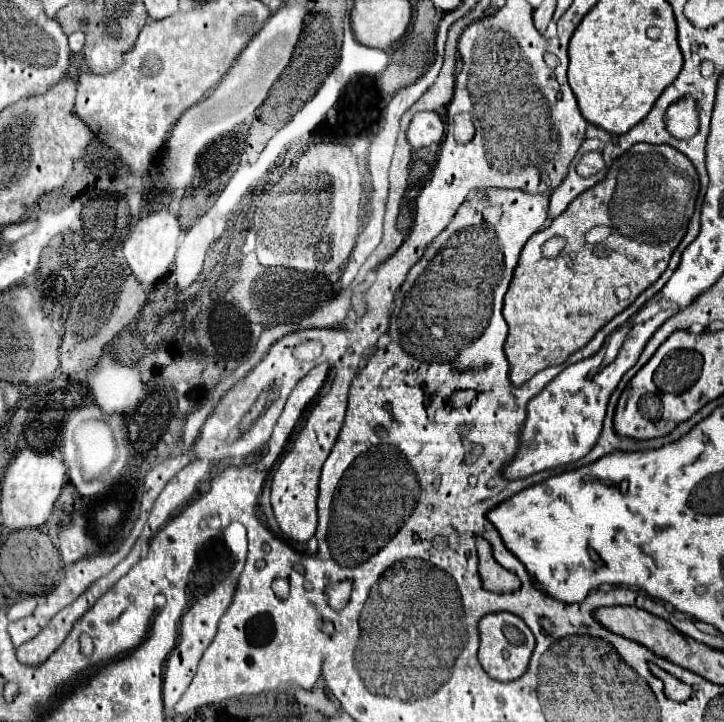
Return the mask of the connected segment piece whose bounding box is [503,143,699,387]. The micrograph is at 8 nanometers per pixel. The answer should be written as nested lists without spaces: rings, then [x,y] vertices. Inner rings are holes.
[[[637,143],[613,161],[603,181],[599,181],[593,189],[587,189],[587,193],[579,195],[567,207],[565,213],[561,213],[557,219],[551,221],[549,227],[535,233],[535,237],[527,241],[527,245],[521,251],[503,305],[503,317],[509,325],[505,357],[509,361],[509,379],[515,387],[523,385],[535,373],[551,365],[561,365],[571,353],[587,345],[605,323],[609,323],[615,315],[625,311],[637,299],[637,295],[641,295],[649,285],[653,285],[661,277],[661,273],[667,269],[673,249],[681,243],[681,239],[687,233],[689,219],[695,211],[697,195],[697,171],[681,151],[667,145]],[[597,225],[611,227],[611,235],[597,245],[589,245],[585,241],[585,233]],[[553,237],[563,237],[565,247],[559,251],[557,257],[547,259],[543,255],[543,245]],[[617,287],[627,287],[629,297],[619,299],[615,293]]]

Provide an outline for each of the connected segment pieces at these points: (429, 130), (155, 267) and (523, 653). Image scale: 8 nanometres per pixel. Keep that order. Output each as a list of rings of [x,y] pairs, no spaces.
[[[433,111],[417,113],[407,129],[407,139],[413,145],[413,149],[439,145],[443,141],[443,135],[445,135],[445,123]]]
[[[165,209],[149,215],[149,217],[143,217],[137,221],[137,225],[133,227],[131,235],[127,237],[127,241],[123,243],[123,255],[125,255],[125,261],[127,265],[131,267],[135,279],[147,289],[149,285],[157,283],[159,279],[163,279],[169,269],[171,269],[171,263],[173,263],[173,257],[175,257],[175,251],[177,251],[177,243],[179,243],[179,221],[175,215],[171,215]]]
[[[507,611],[501,613],[489,613],[479,621],[479,663],[481,667],[497,681],[511,681],[521,677],[527,671],[529,657],[535,647],[535,637],[531,629],[519,619],[517,615],[511,615]]]

